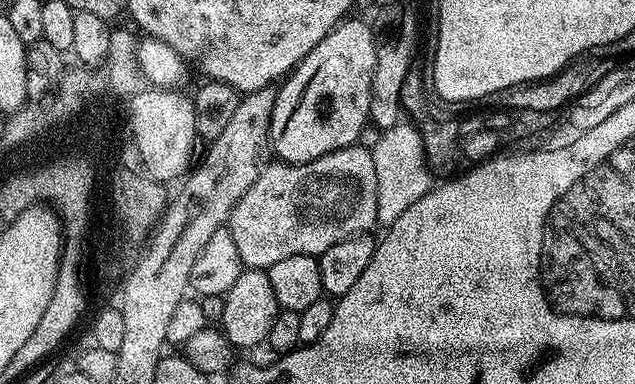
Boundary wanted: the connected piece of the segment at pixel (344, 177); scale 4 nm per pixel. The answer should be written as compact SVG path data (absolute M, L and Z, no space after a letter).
M359 145L347 146L309 162L267 163L258 180L237 200L226 228L234 236L234 244L238 244L238 256L245 267L267 268L278 264L278 260L286 260L286 256L318 256L338 244L338 240L371 231L377 225L377 201L378 179L372 151Z

